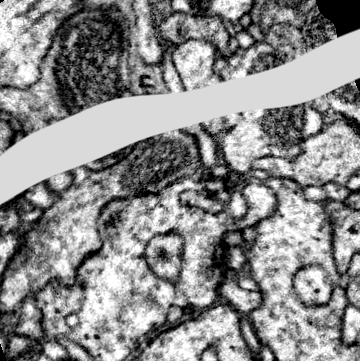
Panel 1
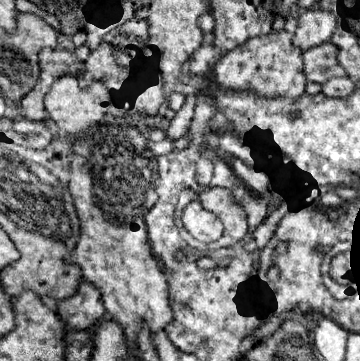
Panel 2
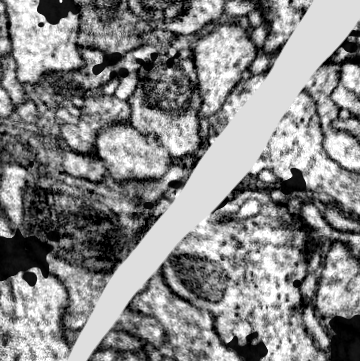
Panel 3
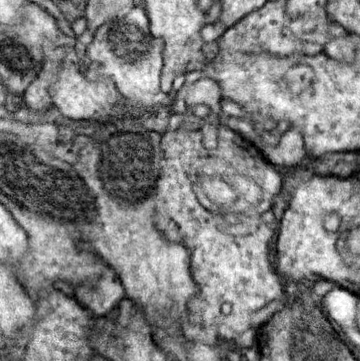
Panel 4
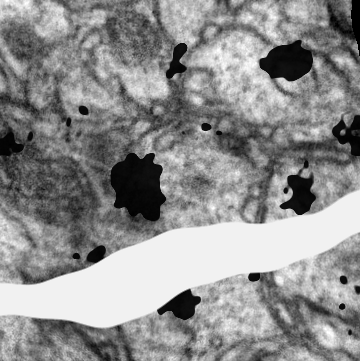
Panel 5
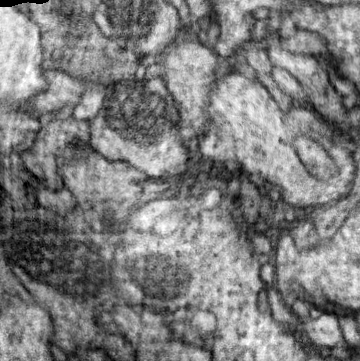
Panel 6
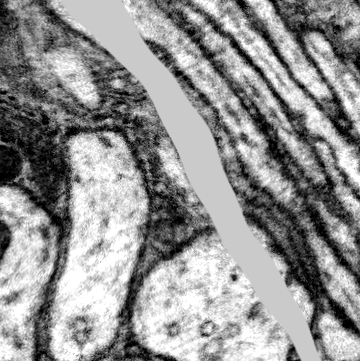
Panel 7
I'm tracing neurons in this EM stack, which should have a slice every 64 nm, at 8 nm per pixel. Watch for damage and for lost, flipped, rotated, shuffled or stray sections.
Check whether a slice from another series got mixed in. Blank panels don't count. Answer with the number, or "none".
7

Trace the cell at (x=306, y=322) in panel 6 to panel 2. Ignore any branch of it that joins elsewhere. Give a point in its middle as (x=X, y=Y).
(x=331, y=340)

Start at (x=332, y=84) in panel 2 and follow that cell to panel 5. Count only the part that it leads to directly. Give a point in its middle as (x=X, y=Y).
(x=343, y=59)

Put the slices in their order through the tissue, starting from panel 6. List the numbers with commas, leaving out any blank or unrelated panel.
6, 3, 5, 1, 4, 2

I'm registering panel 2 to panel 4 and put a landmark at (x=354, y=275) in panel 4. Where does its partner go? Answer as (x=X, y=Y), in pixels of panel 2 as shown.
(x=340, y=305)

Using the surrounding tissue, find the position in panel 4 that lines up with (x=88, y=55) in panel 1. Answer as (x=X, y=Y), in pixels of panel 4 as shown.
(x=24, y=182)

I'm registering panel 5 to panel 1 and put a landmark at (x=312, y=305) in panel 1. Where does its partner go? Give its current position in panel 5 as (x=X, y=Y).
(x=309, y=82)

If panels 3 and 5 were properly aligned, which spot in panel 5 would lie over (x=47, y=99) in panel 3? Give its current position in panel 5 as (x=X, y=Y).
(x=12, y=60)

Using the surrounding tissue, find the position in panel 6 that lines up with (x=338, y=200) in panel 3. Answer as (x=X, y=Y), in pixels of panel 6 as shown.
(x=290, y=192)

